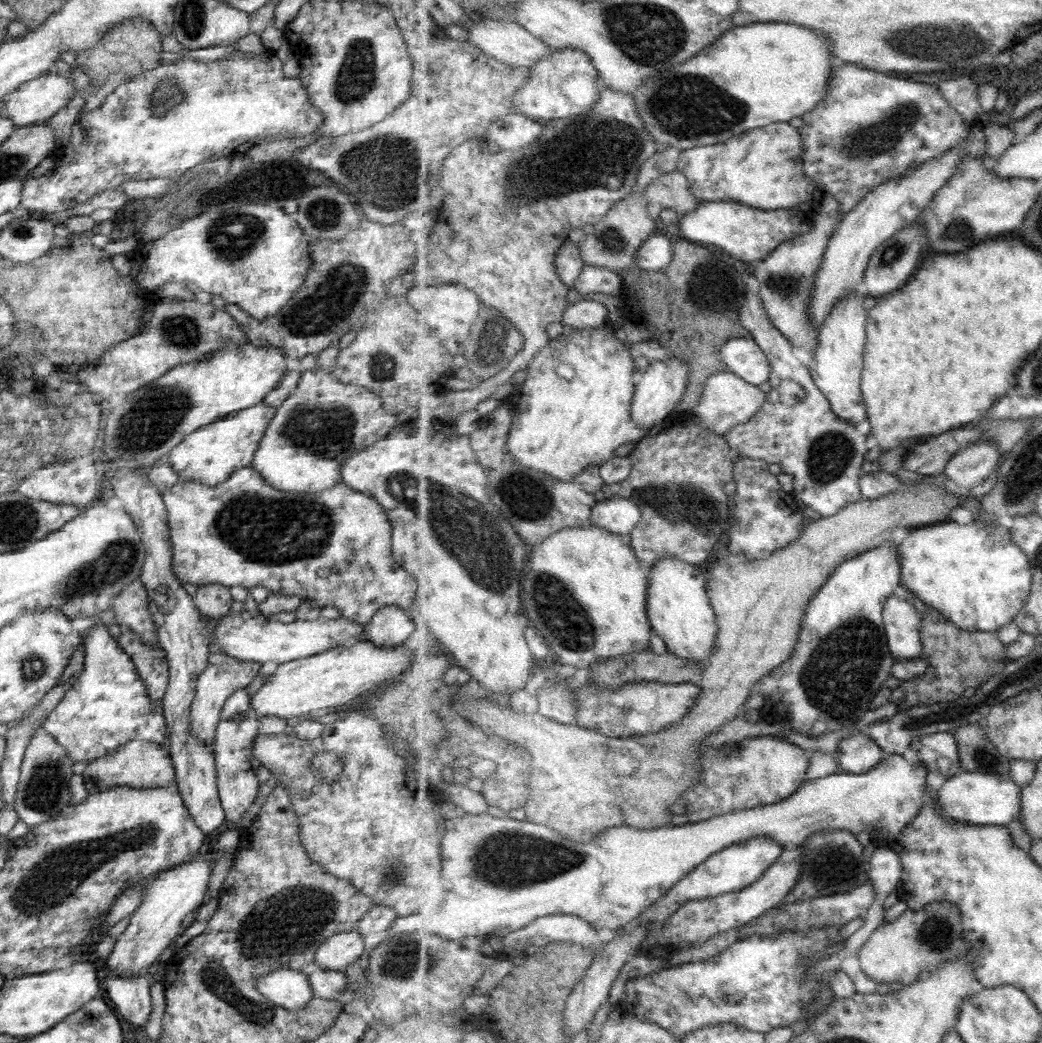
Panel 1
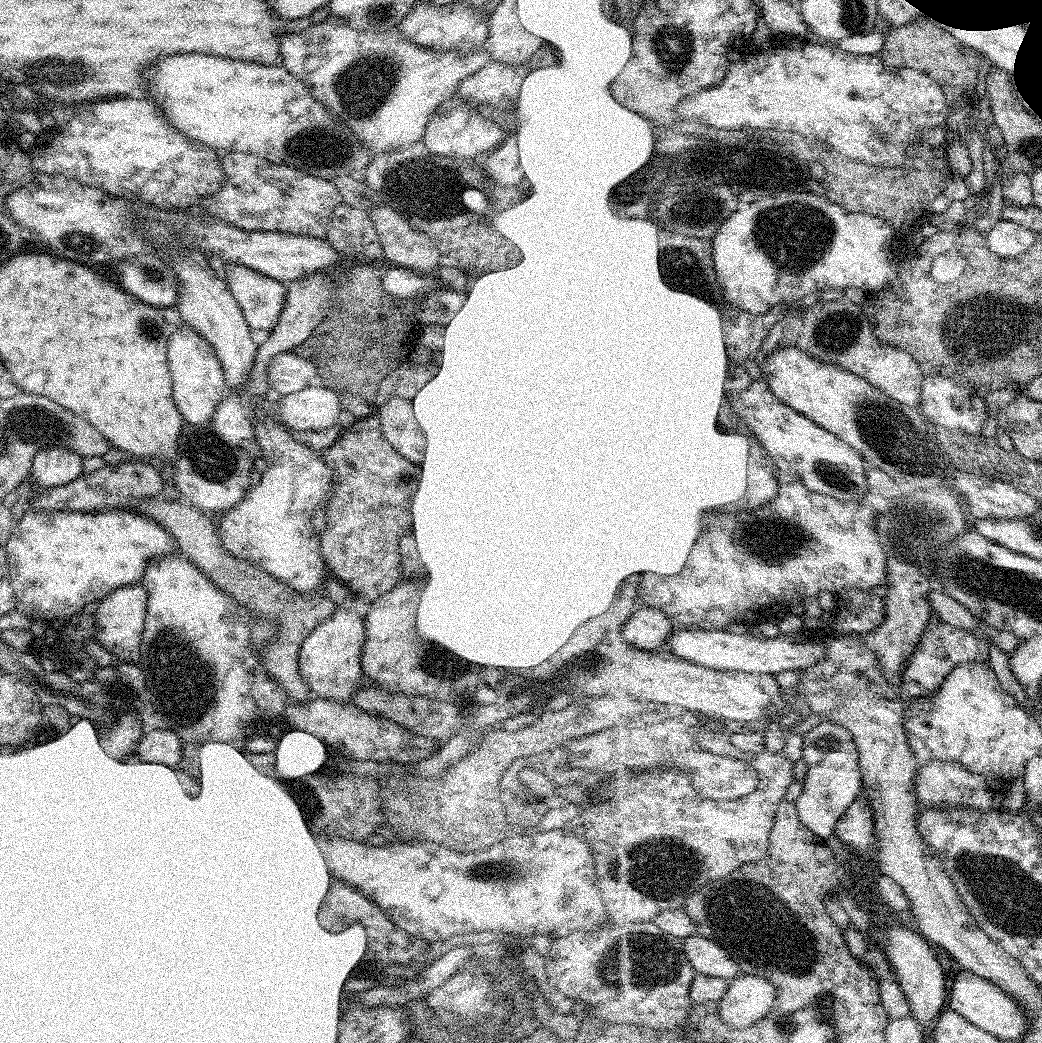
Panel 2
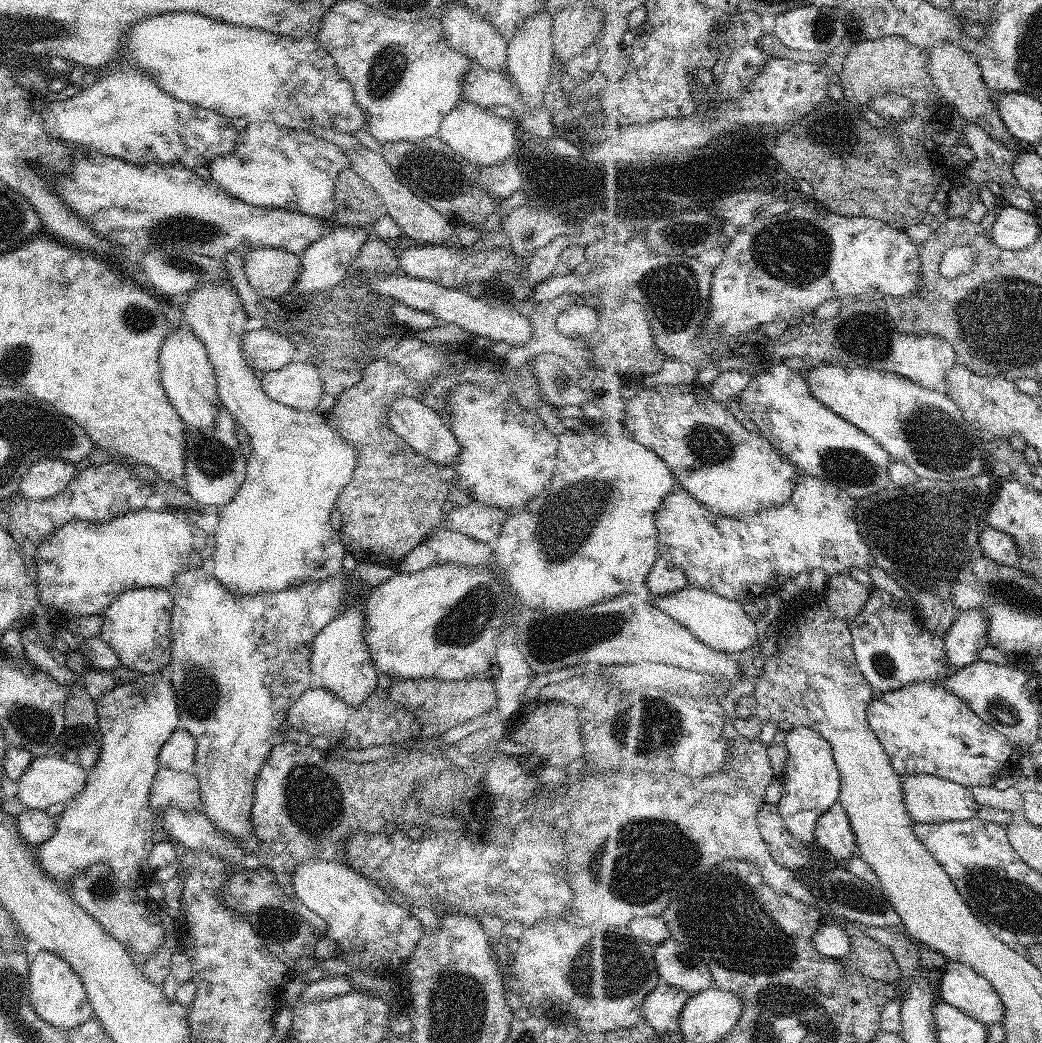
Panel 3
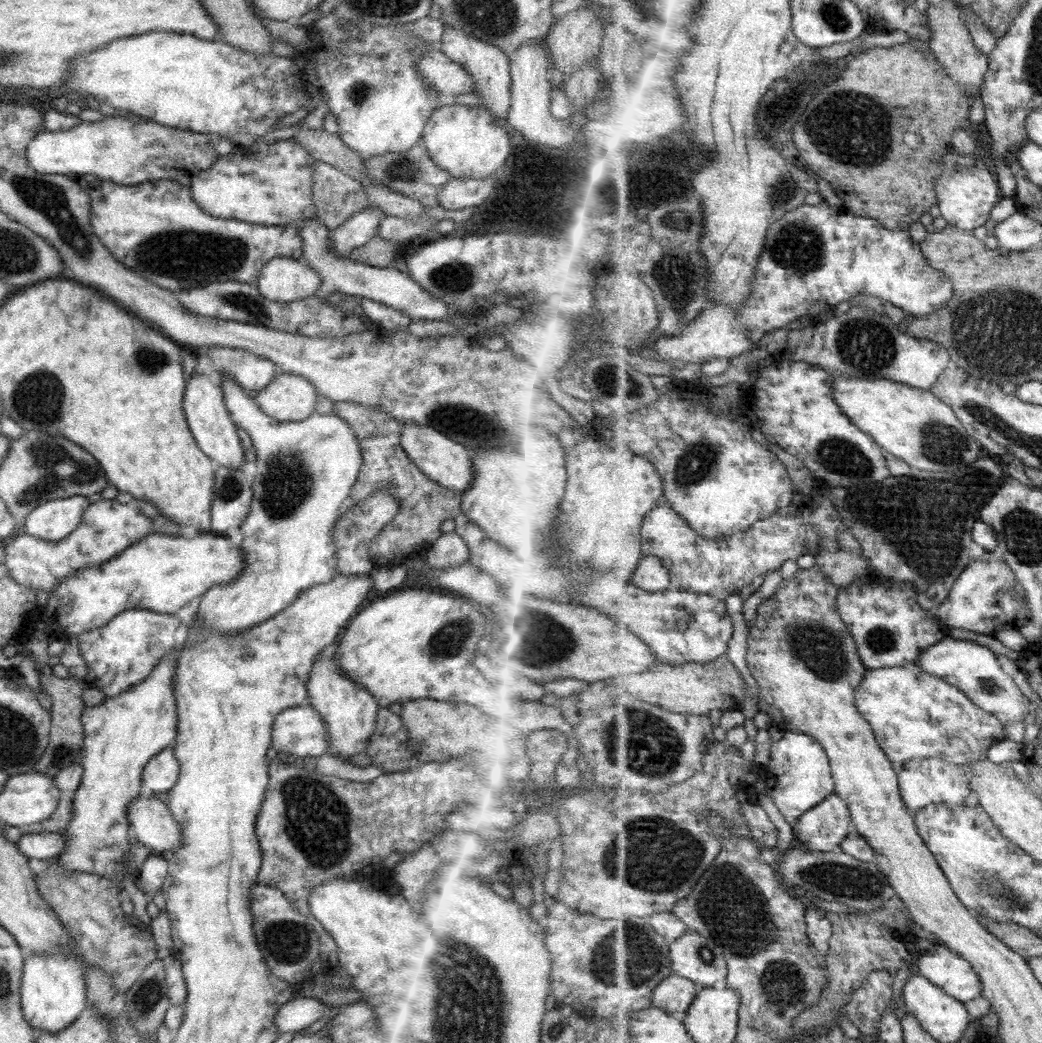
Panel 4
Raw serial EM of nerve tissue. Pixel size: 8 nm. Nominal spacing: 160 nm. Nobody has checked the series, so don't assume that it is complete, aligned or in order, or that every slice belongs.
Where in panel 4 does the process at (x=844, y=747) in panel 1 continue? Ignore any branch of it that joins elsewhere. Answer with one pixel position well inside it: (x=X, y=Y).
(x=159, y=774)

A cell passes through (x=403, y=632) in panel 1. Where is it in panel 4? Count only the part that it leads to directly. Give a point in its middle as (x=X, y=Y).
(x=652, y=575)

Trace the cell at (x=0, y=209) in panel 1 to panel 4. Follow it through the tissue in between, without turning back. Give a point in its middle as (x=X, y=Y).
(x=1039, y=163)

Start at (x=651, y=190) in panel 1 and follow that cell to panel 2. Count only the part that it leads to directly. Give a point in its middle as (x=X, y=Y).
(x=351, y=227)

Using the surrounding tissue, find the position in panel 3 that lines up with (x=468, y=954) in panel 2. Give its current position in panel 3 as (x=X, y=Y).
(x=450, y=942)

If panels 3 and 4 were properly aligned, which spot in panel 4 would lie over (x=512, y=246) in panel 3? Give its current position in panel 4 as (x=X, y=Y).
(x=510, y=241)

